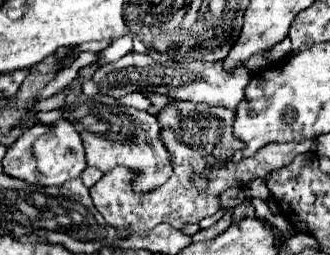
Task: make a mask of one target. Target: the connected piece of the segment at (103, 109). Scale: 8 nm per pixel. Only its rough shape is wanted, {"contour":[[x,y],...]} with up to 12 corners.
{"contour":[[71,93],[63,119],[87,165],[135,175],[135,193],[171,177],[155,115]]}

